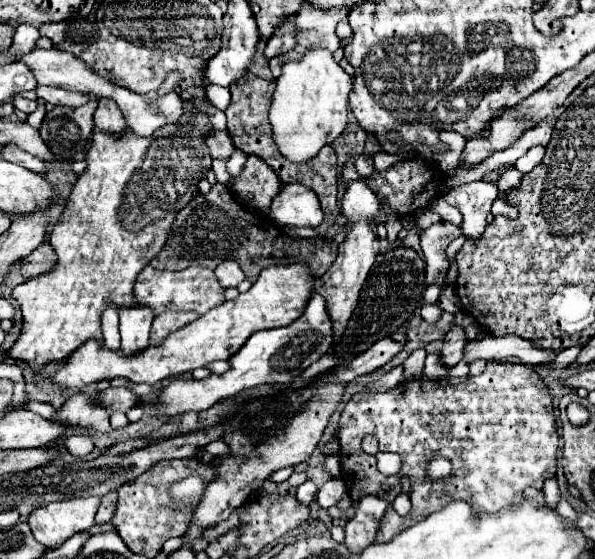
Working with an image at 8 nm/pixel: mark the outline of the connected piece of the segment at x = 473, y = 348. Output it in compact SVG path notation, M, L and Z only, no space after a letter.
M485 333L479 339L473 339L465 345L465 355L463 361L469 365L475 359L485 359L485 361L503 361L515 357L525 365L539 365L539 363L549 363L555 359L553 351L541 351L533 347L527 339L521 339L517 335L503 335L503 337L493 337Z

